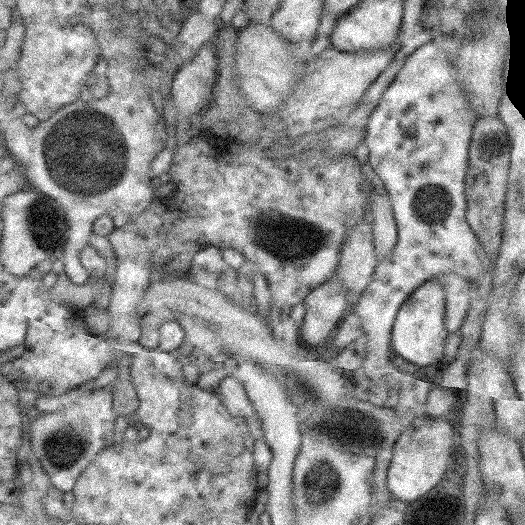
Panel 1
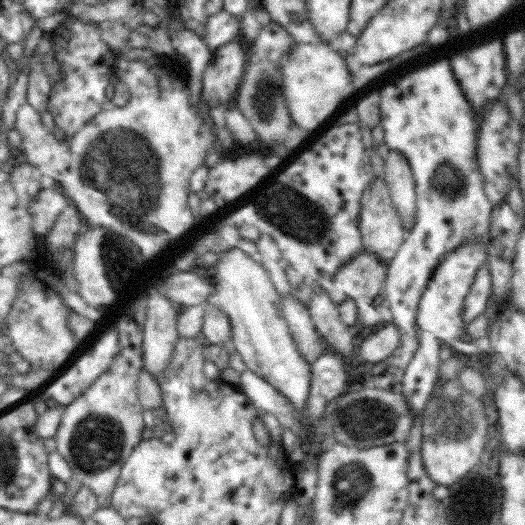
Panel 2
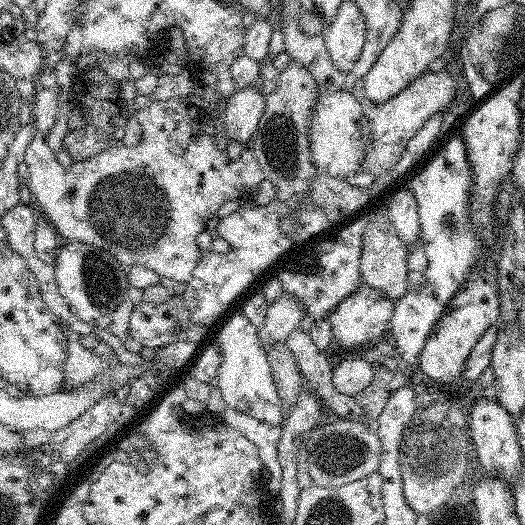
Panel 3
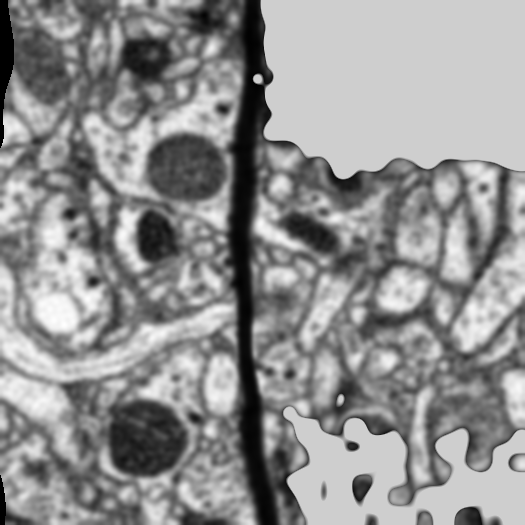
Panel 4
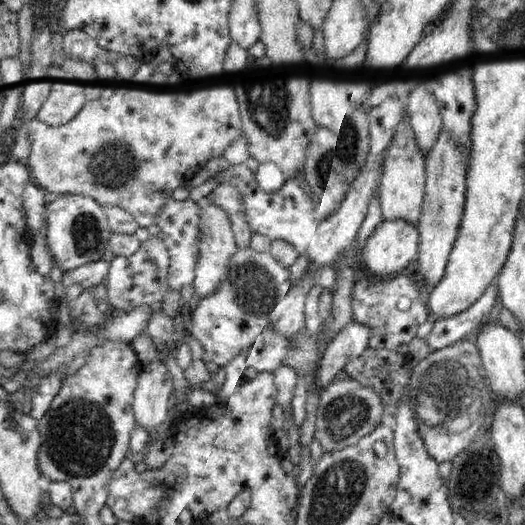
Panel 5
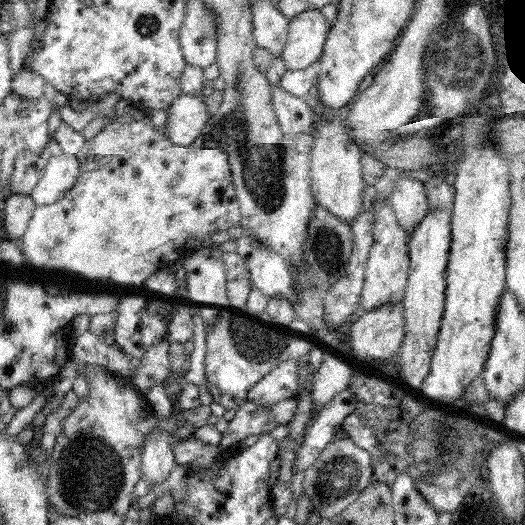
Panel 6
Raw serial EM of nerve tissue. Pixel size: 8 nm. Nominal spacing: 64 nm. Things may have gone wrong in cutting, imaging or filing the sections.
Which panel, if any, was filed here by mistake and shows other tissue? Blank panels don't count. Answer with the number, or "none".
none

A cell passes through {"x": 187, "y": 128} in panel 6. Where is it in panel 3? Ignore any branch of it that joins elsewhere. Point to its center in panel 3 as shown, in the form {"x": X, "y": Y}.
{"x": 244, "y": 111}

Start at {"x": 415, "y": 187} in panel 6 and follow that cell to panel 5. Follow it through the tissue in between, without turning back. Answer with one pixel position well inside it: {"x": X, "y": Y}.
{"x": 421, "y": 109}

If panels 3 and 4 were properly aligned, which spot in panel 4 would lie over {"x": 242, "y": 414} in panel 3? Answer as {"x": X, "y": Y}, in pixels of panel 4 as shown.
{"x": 272, "y": 396}

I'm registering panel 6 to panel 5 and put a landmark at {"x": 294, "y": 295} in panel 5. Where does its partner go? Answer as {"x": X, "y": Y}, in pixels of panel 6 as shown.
{"x": 289, "y": 358}

